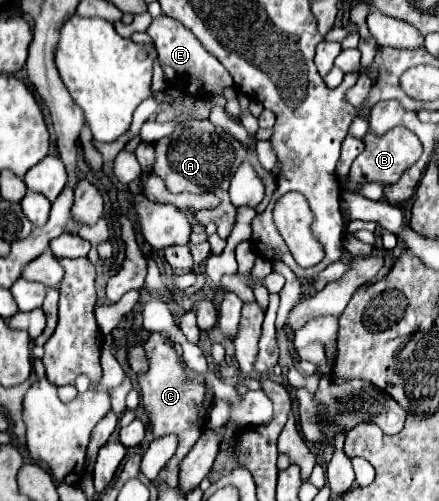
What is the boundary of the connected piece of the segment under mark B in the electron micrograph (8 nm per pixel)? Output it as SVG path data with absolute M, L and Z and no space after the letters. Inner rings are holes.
M394 127L392 131L388 131L382 137L376 137L372 133L368 133L364 137L366 149L360 157L354 159L352 169L350 169L350 179L358 181L358 183L366 183L366 181L378 181L378 183L396 183L402 173L414 165L418 161L418 157L422 155L422 143L420 139L406 127Z

